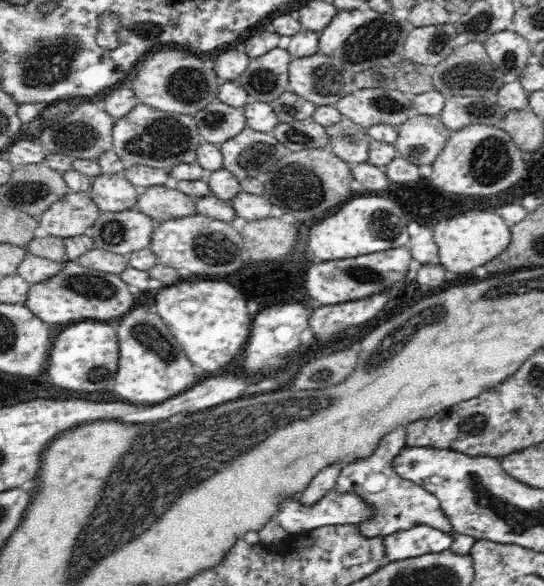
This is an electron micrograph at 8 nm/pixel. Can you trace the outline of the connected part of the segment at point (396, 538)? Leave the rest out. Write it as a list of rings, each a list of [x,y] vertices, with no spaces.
[[[418,525],[384,537],[384,562],[438,553],[452,546],[454,535],[432,526]]]

